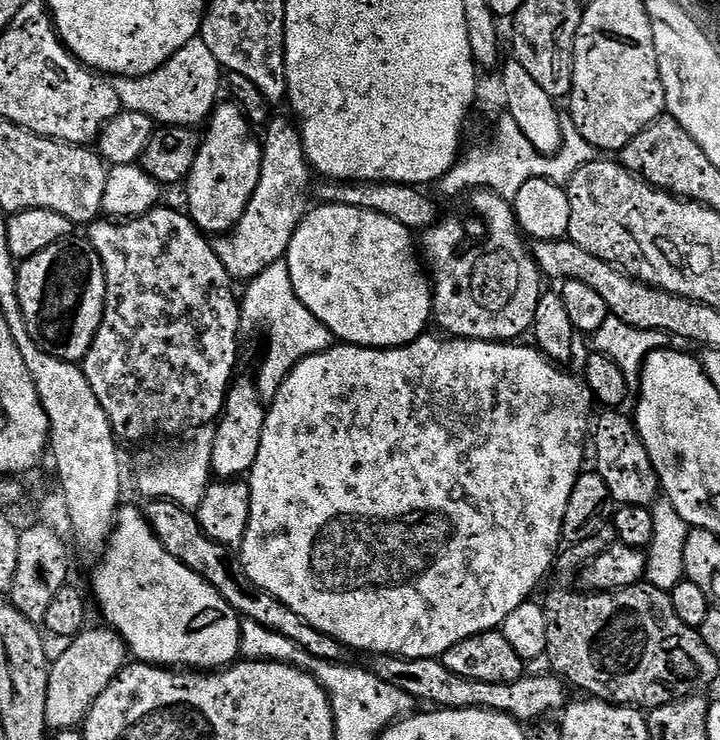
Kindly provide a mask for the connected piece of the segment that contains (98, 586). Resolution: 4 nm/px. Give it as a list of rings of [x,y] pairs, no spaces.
[[[121,507],[114,516],[114,531],[111,533],[110,539],[107,541],[108,548],[108,564],[104,564],[96,572],[96,577],[92,580],[92,588],[96,591],[96,600],[100,603],[100,608],[104,611],[104,616],[109,625],[115,631],[119,632],[124,639],[127,651],[132,652],[137,661],[146,664],[159,664],[161,666],[179,666],[184,670],[219,670],[225,666],[231,665],[233,661],[241,655],[242,652],[242,620],[238,613],[222,599],[210,585],[206,583],[198,574],[194,574],[182,562],[178,562],[178,558],[174,558],[162,546],[162,542],[152,533],[148,521],[144,519],[144,515],[139,507],[124,508]]]

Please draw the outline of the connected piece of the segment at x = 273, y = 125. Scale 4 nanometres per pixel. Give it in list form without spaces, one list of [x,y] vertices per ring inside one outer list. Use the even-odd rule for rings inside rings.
[[[272,118],[266,125],[266,131],[268,144],[266,140],[258,186],[235,228],[230,234],[221,235],[217,239],[220,241],[214,244],[222,266],[226,266],[228,275],[236,282],[250,281],[262,274],[266,266],[287,257],[292,236],[309,207],[304,191],[308,188],[310,165],[304,155],[304,141],[300,139],[299,127],[288,120]]]

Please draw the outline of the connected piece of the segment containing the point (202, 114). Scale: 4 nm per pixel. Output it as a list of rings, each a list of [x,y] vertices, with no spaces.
[[[199,38],[191,40],[182,50],[174,53],[168,61],[148,76],[126,76],[115,81],[116,96],[127,111],[141,112],[154,122],[164,126],[196,126],[196,123],[207,121],[217,103],[216,95],[222,92],[222,69],[214,54],[210,54],[210,46]]]

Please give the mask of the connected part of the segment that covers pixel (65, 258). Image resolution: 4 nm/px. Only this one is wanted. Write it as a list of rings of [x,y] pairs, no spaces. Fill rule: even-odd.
[[[69,238],[54,246],[46,246],[38,254],[19,265],[16,273],[16,293],[20,303],[20,313],[26,322],[26,330],[34,343],[43,352],[49,352],[59,360],[83,361],[96,337],[98,326],[104,317],[104,267],[91,244]]]

